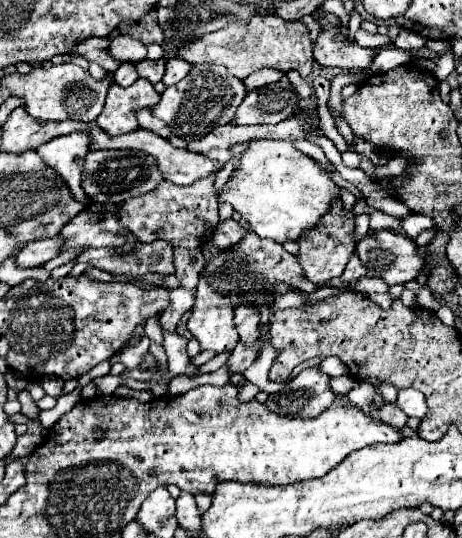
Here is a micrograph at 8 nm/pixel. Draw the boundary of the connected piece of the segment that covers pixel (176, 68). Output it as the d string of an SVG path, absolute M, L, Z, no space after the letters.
M179 57L169 59L169 61L167 61L167 71L165 71L163 83L165 83L165 85L175 85L175 83L179 83L179 81L189 73L189 69L191 69L191 65L189 65L187 61L183 61L183 59L179 59Z

